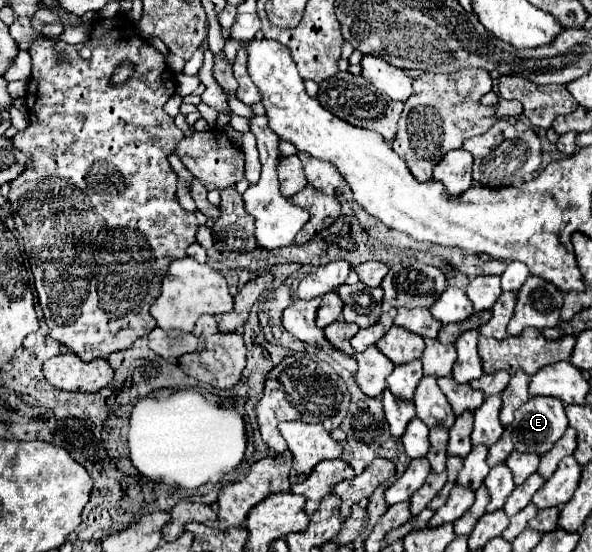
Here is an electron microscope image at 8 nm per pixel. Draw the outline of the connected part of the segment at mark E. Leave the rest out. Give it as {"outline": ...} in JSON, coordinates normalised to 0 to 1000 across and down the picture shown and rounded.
{"outline":[[[897,719],[877,745],[870,745],[863,777],[873,821],[904,821],[914,828],[958,777],[954,734],[934,719]]]}

